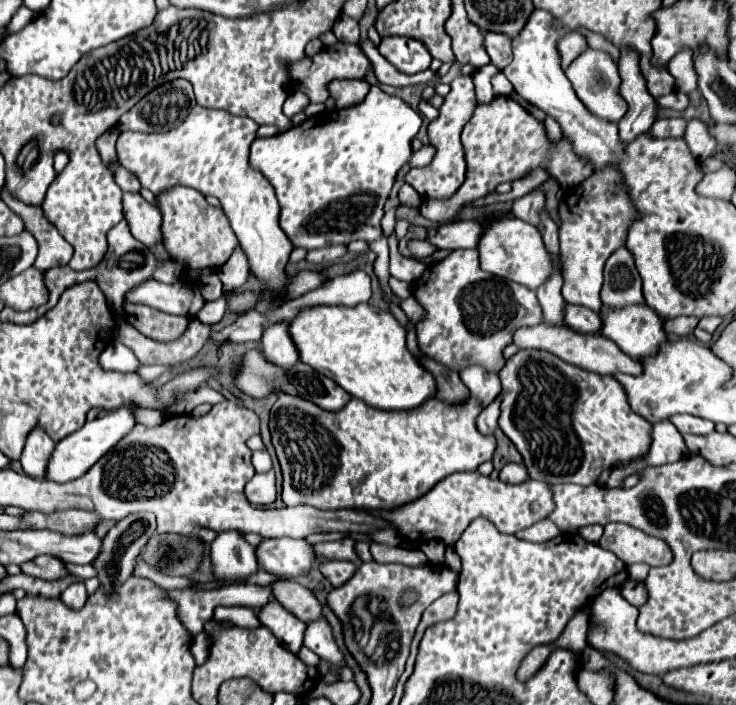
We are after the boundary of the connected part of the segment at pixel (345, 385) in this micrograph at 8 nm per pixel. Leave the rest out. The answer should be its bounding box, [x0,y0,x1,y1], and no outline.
[289,306,435,410]

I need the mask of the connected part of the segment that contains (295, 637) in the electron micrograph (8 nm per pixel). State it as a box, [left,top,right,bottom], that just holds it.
[257,600,307,654]

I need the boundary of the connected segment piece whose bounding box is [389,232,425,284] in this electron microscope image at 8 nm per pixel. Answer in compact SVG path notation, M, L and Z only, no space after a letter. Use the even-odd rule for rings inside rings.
M395 232L389 236L389 250L391 250L391 266L389 266L391 276L395 276L397 280L413 284L423 274L425 264L417 262L415 258L403 258L397 252L397 234Z

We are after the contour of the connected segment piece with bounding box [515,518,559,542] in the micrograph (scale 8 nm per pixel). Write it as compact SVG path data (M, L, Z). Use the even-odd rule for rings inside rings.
M541 520L533 526L529 526L527 530L521 530L519 534L515 534L517 538L523 538L523 540L529 540L529 542L545 542L545 540L551 540L559 534L559 528L549 520Z

